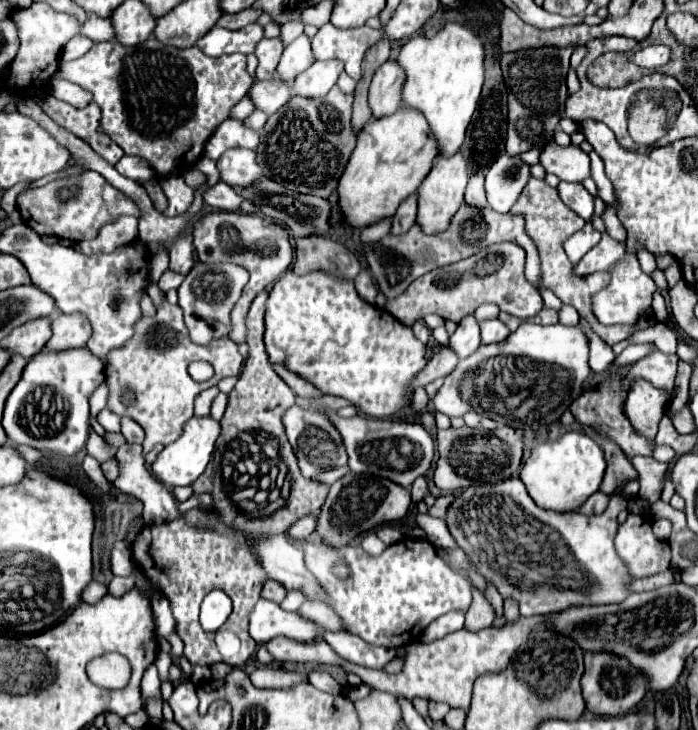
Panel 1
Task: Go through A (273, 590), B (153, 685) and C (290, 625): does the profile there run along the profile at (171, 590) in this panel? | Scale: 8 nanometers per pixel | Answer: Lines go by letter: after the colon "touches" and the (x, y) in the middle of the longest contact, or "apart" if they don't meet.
A: touches (262, 587)
B: apart
C: touches (248, 623)

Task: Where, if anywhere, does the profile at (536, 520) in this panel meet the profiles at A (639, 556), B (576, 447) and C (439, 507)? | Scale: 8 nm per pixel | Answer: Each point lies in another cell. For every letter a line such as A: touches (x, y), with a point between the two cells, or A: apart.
A: touches (619, 555)
B: touches (537, 504)
C: touches (449, 506)

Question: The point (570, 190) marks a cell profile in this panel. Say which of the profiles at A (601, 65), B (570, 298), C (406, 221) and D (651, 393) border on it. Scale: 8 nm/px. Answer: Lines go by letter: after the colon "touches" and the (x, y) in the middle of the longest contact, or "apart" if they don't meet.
A: apart
B: touches (569, 207)
C: apart
D: apart

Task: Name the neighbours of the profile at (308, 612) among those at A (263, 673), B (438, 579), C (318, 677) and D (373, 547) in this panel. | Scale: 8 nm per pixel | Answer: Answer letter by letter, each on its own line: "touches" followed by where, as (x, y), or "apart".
A: apart
B: touches (338, 616)
C: apart
D: apart

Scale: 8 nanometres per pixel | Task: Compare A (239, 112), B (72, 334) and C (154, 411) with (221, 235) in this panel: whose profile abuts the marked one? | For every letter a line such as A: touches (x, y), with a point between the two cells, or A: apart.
A: apart
B: apart
C: touches (233, 340)

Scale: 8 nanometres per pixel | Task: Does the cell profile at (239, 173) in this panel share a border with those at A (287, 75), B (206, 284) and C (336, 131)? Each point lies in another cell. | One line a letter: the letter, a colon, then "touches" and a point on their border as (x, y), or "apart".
A: apart
B: apart
C: touches (258, 163)

